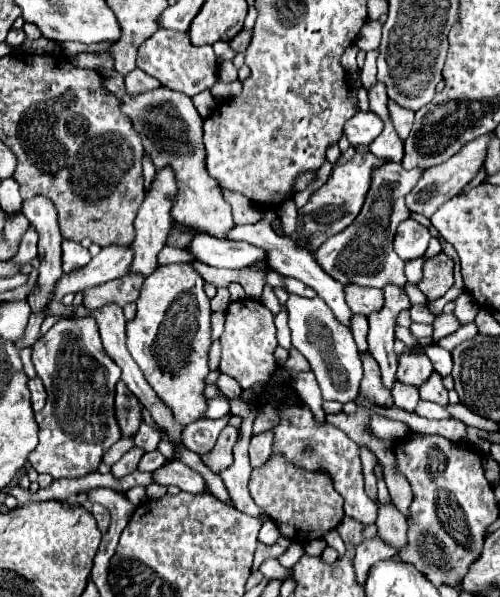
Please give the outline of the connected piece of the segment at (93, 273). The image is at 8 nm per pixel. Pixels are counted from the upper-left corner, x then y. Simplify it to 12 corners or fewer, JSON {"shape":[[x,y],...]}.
{"shape":[[103,246],[81,270],[63,274],[55,300],[129,272],[131,246]]}

